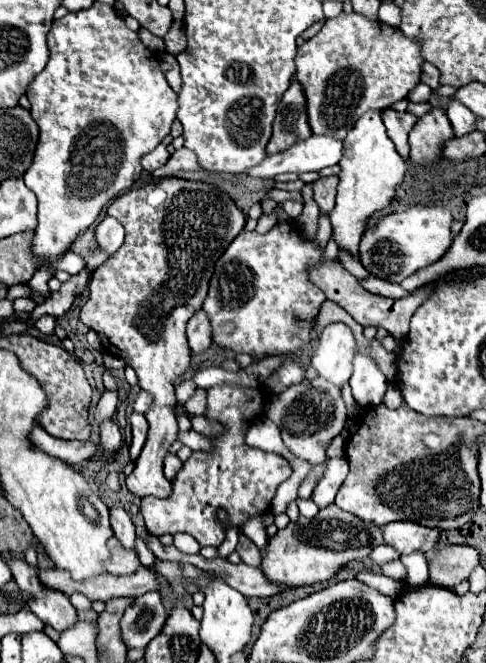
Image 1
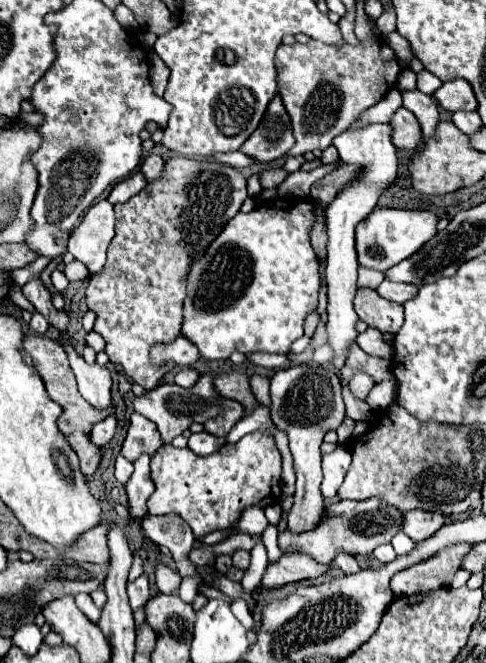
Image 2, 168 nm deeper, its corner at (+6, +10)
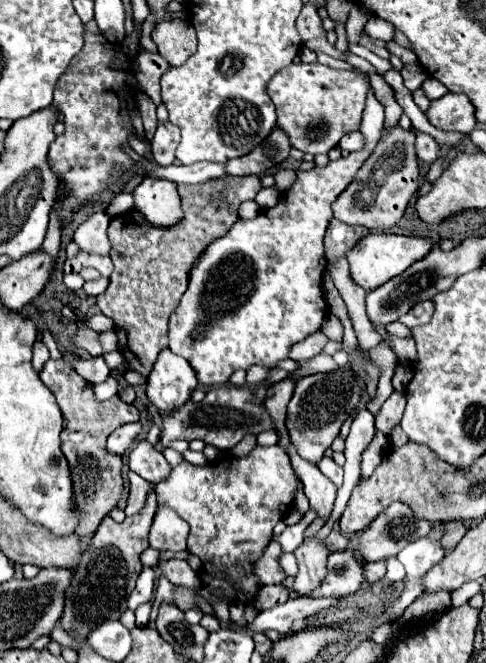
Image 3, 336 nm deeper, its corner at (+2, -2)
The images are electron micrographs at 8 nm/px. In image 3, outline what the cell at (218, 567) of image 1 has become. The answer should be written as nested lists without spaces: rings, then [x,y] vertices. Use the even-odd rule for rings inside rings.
[[[353,550],[333,552],[327,564],[325,582],[313,590],[311,596],[335,596],[335,594],[351,594],[365,582],[363,562],[355,556]]]

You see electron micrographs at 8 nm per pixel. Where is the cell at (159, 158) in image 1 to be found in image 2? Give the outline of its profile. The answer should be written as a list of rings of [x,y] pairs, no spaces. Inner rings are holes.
[[[149,154],[145,160],[143,160],[143,166],[141,166],[141,172],[147,176],[147,180],[155,180],[157,176],[161,176],[161,168],[165,166],[163,158],[159,154]]]

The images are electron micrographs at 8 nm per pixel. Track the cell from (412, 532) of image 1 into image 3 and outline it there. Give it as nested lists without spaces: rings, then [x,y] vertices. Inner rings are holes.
[[[453,520],[453,522],[447,522],[445,524],[445,536],[443,536],[443,548],[447,552],[451,552],[453,546],[457,546],[461,542],[461,538],[465,536],[467,528],[465,528],[465,522],[463,520]]]

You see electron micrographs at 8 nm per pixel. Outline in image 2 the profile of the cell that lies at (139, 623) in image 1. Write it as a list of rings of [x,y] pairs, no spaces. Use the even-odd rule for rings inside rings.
[[[139,576],[135,582],[129,582],[127,584],[127,596],[129,596],[129,604],[131,604],[133,612],[143,608],[151,600],[147,576]]]

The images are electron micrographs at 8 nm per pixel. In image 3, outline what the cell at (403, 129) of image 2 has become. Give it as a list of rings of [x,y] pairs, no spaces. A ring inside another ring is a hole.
[[[417,132],[415,148],[417,148],[419,160],[423,160],[423,162],[427,162],[427,164],[433,164],[433,162],[441,156],[439,144],[437,144],[429,134],[423,134],[423,132]]]

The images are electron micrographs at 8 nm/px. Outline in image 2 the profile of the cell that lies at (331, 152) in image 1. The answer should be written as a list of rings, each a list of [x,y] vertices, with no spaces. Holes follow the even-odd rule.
[[[225,152],[225,154],[215,154],[213,158],[227,166],[233,166],[233,168],[247,168],[247,166],[259,164],[259,162],[251,160],[251,156],[245,156],[243,152]]]

